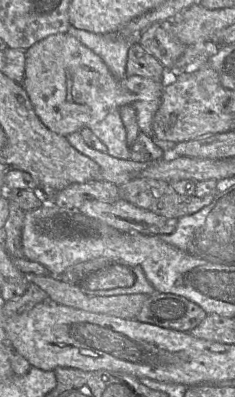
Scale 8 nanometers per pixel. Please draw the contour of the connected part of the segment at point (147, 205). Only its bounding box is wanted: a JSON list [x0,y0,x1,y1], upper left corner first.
[119,177,218,219]

